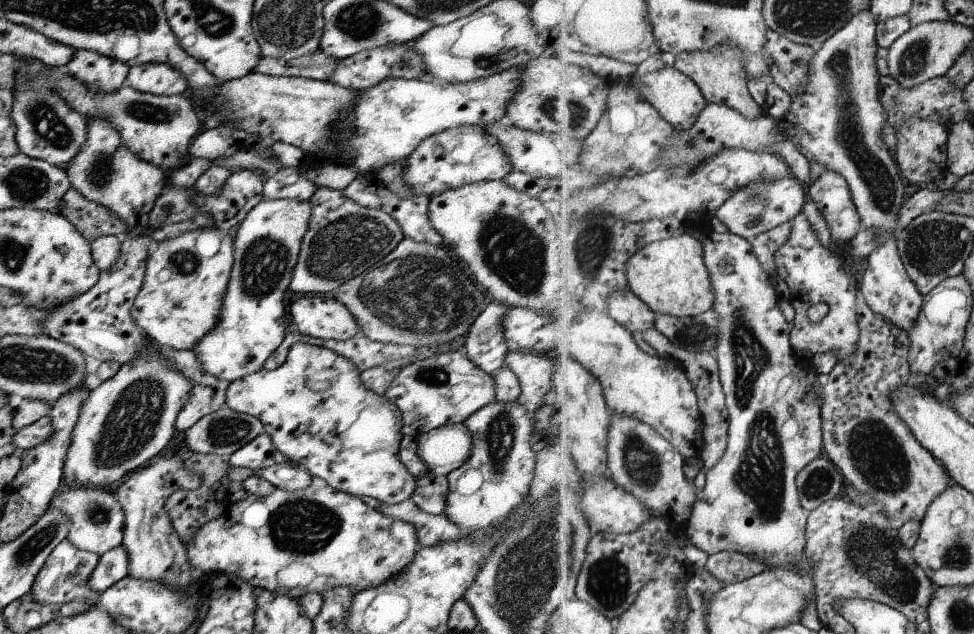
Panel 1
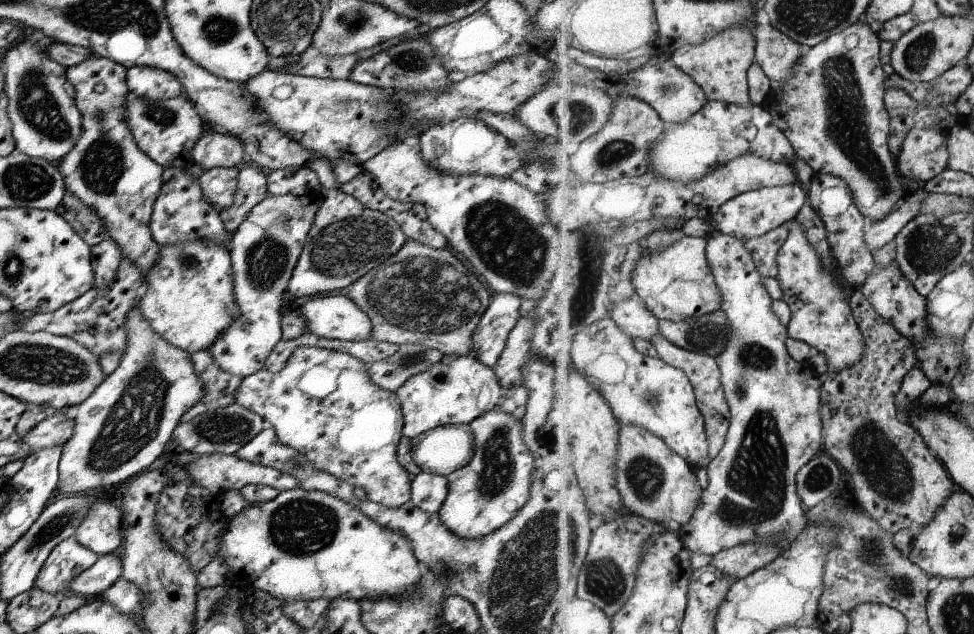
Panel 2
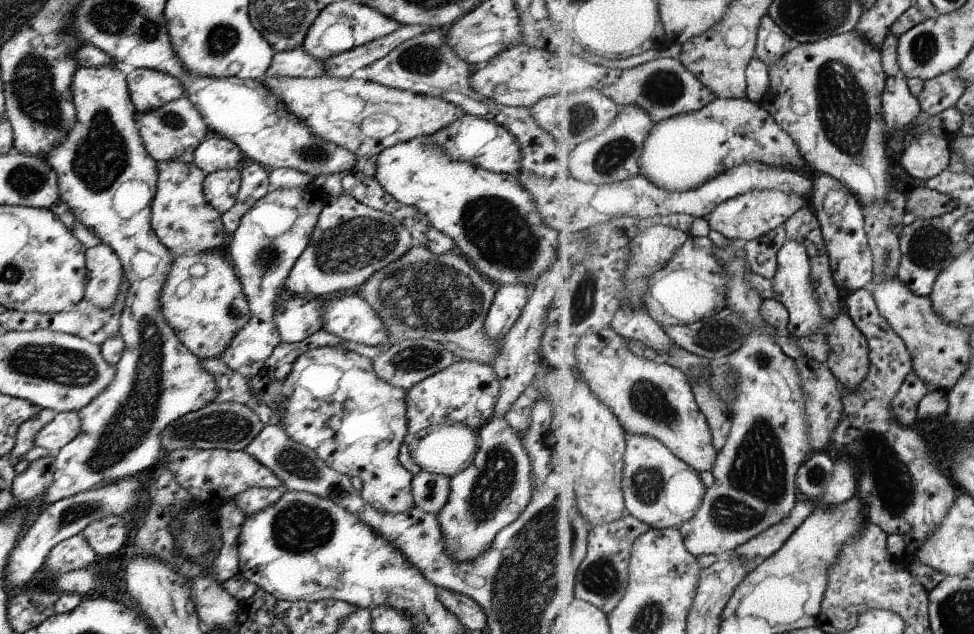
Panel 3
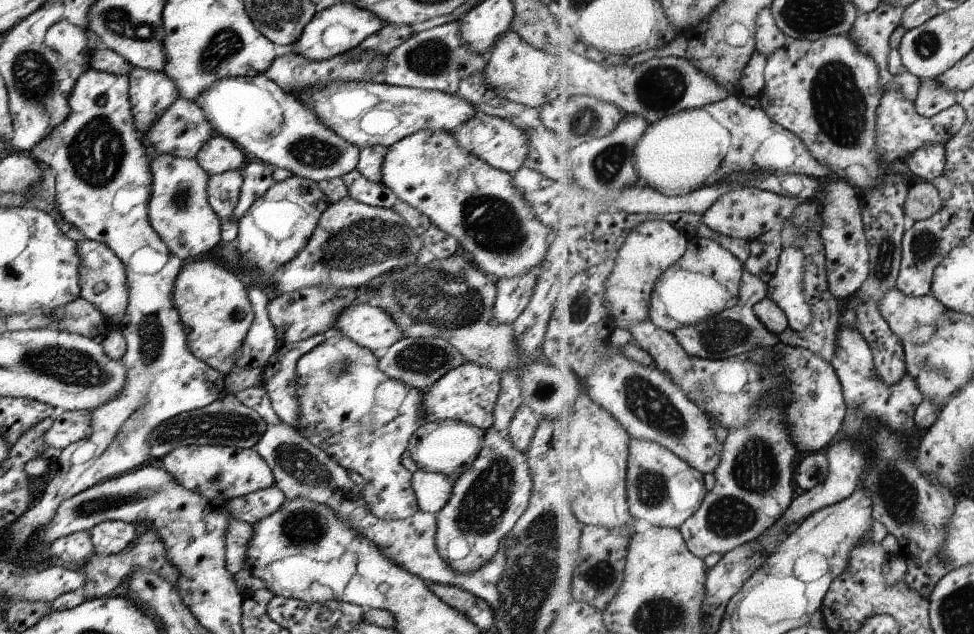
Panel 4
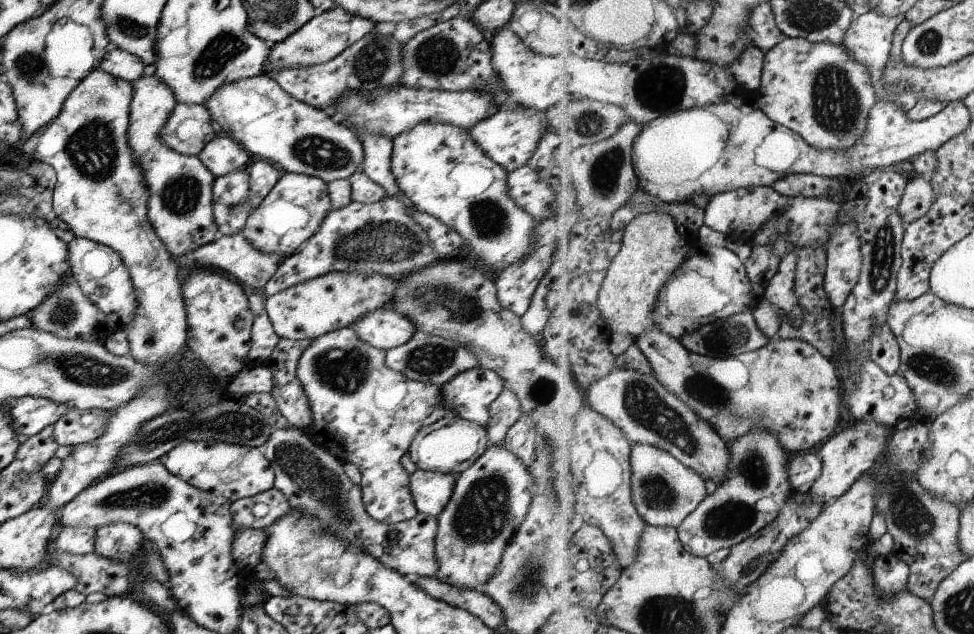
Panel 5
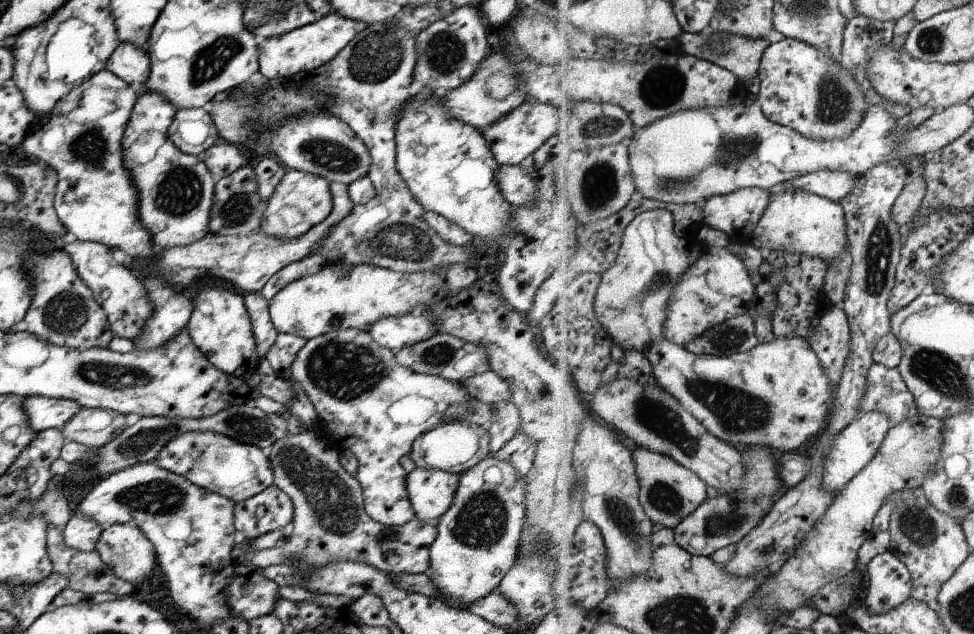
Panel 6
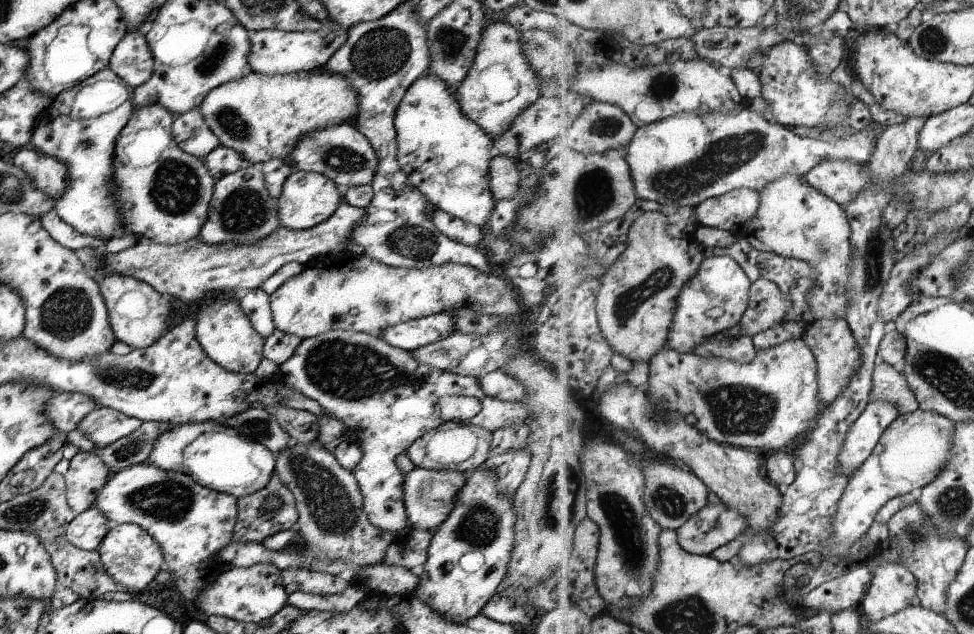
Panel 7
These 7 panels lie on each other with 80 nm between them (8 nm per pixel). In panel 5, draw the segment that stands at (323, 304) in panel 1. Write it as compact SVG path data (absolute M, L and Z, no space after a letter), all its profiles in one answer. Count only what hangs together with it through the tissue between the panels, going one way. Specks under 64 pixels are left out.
M391 309L374 310L349 327L362 341L384 351L406 343L416 332L405 315Z

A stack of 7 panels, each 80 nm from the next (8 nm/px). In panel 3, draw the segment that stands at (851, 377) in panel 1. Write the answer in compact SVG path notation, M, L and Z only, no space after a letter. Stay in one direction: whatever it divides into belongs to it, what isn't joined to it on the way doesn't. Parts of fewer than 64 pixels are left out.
M869 287L847 296L846 304L848 314L870 342L871 370L866 382L857 389L838 384L844 413L825 450L836 460L847 459L854 466L859 478L857 495L866 505L869 522L880 526L887 534L901 534L907 540L905 559L910 571L930 593L948 574L923 562L919 554L955 504L955 498L958 498L953 488L955 483L939 470L939 459L931 443L919 436L914 428L893 419L890 402L899 394L913 370L913 355L906 342L881 314Z

